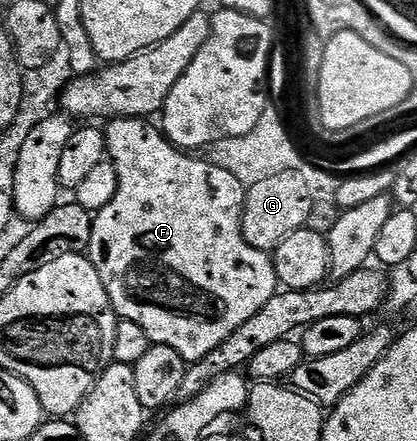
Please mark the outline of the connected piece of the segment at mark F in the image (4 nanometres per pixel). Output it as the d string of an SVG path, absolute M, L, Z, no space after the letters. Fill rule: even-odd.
M115 117L106 124L107 153L110 162L114 163L117 169L117 197L113 197L113 201L109 201L105 209L94 212L91 220L91 244L87 247L86 254L101 277L101 285L105 285L105 293L109 293L111 308L116 316L119 319L128 319L141 325L141 329L149 333L152 344L160 343L169 349L177 349L177 353L181 353L181 357L187 360L188 364L192 364L201 357L205 357L205 353L217 349L217 345L221 345L221 341L225 341L225 337L229 337L233 329L241 329L241 325L245 325L245 321L249 321L253 313L258 313L266 305L269 297L277 294L281 284L275 272L274 258L266 251L253 249L243 236L241 217L243 216L243 202L247 196L243 183L237 181L233 173L213 165L206 158L195 159L199 157L176 147L156 124L154 127L151 123L154 122L146 118Z

